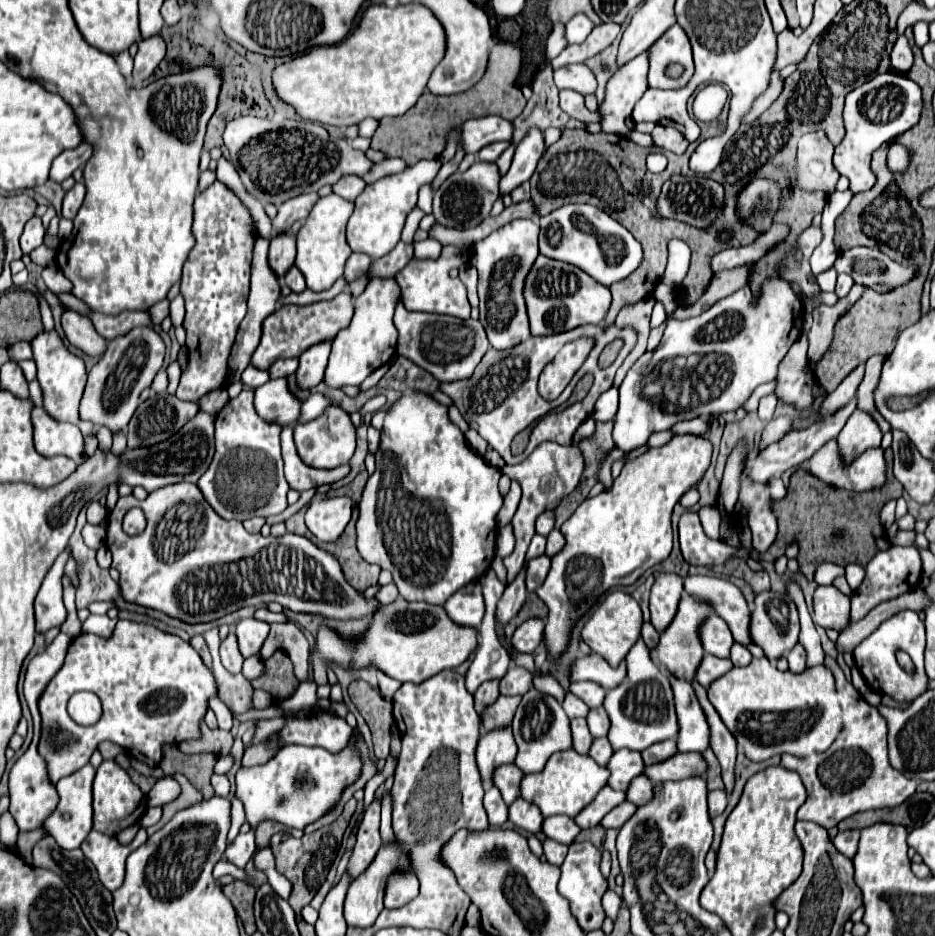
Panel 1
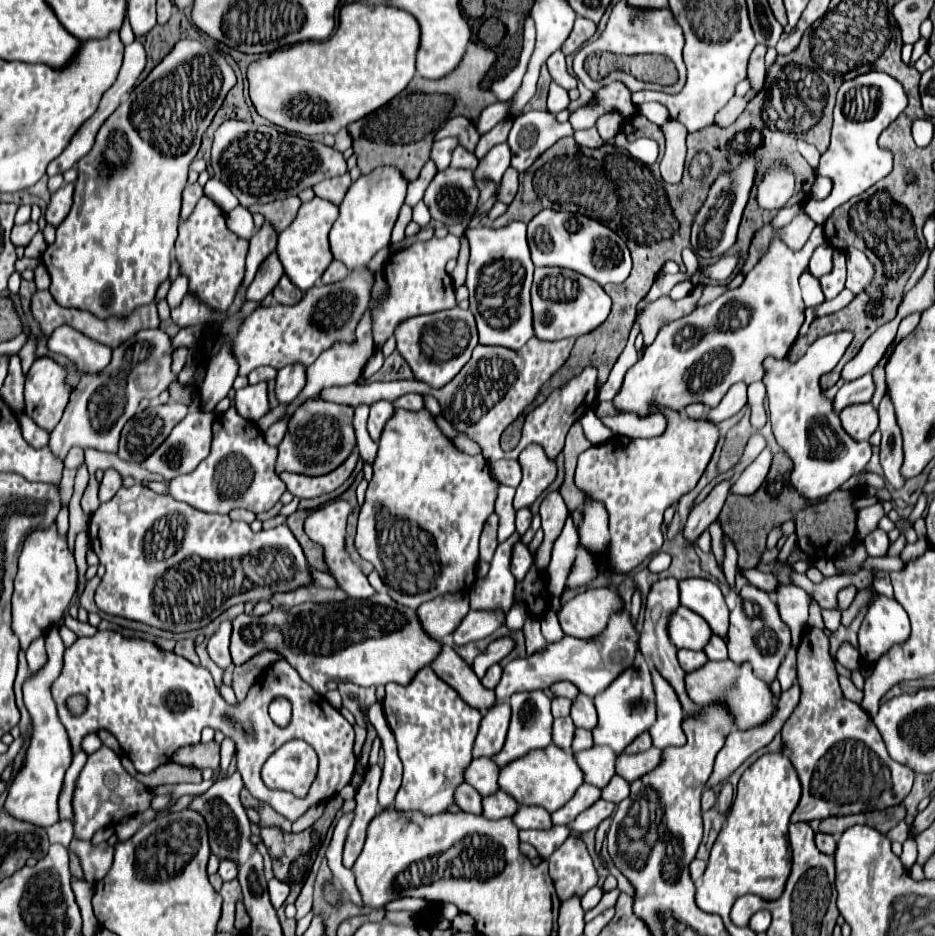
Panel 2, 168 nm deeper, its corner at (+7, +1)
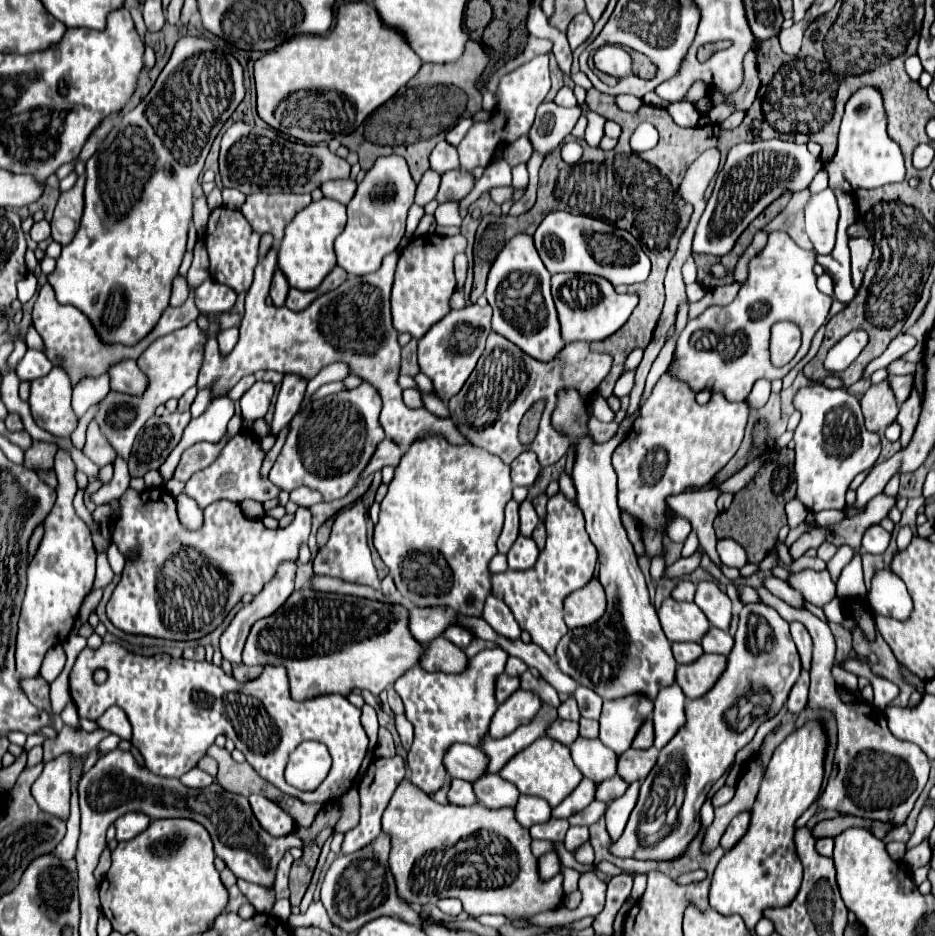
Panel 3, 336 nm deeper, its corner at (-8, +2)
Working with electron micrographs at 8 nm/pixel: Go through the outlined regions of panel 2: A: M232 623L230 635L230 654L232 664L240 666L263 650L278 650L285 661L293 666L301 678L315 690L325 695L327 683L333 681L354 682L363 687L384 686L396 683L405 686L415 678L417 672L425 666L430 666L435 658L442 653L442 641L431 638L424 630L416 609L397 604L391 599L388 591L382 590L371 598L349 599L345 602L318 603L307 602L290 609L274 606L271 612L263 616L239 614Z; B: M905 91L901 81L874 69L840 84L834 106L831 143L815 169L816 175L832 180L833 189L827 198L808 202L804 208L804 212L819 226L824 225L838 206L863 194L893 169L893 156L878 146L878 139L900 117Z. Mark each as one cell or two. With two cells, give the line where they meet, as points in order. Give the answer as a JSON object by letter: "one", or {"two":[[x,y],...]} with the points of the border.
{"A":"one","B":"one"}

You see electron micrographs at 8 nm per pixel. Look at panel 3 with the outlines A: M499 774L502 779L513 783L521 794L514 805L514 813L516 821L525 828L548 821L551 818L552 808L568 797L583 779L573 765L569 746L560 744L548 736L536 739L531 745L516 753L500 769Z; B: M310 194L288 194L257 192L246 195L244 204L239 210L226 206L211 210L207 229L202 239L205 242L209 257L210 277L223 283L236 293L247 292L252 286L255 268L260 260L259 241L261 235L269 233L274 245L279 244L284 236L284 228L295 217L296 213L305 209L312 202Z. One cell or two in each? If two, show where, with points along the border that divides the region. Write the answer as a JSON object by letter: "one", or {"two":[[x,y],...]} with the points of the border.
{"A":{"two":[[521,795],[539,796],[551,808]]},"B":{"two":[[239,210],[249,226],[260,236]]}}

